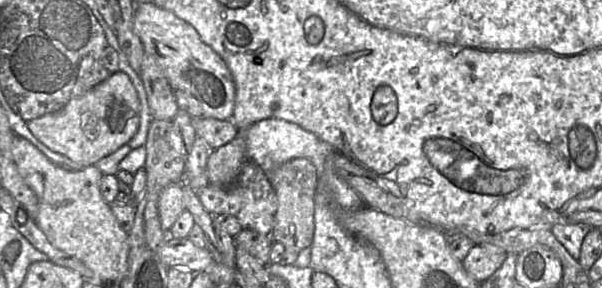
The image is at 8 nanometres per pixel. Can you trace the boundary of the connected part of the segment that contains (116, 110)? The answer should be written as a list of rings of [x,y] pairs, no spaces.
[[[118,71],[60,110],[26,121],[32,134],[48,149],[85,167],[127,145],[140,122],[140,101],[129,76]]]

